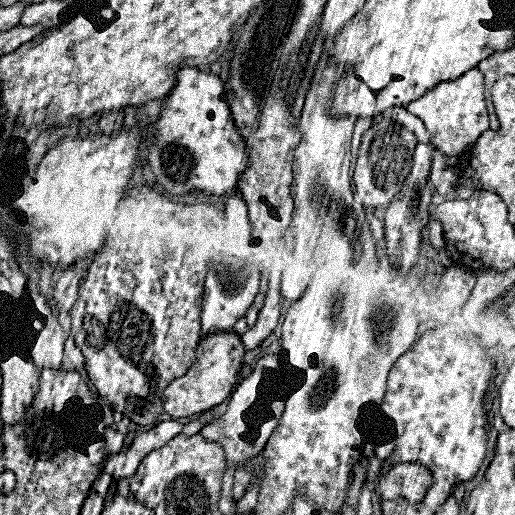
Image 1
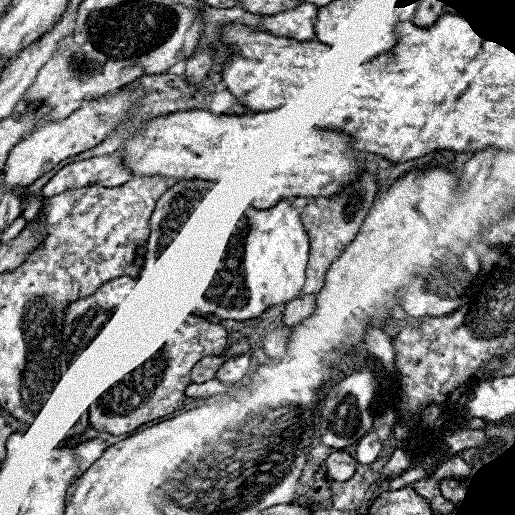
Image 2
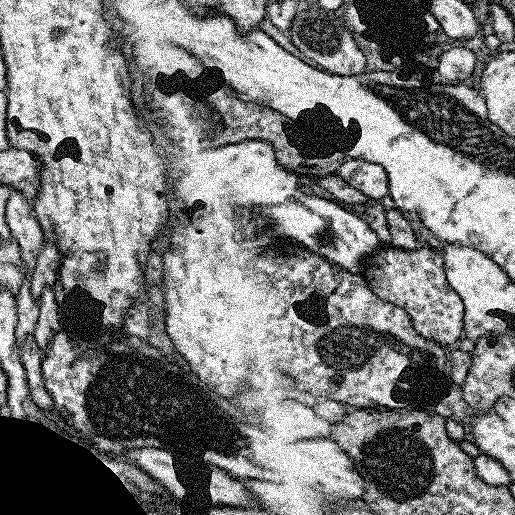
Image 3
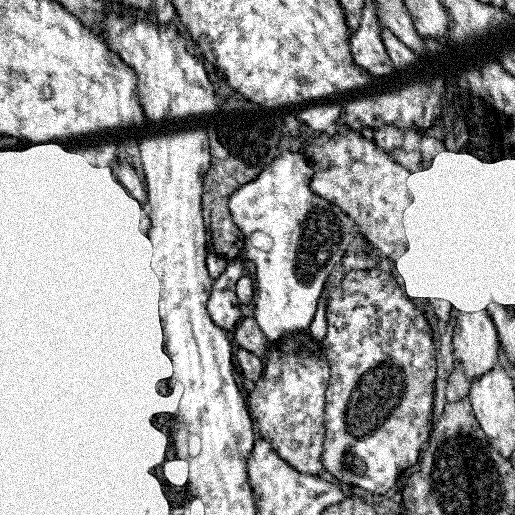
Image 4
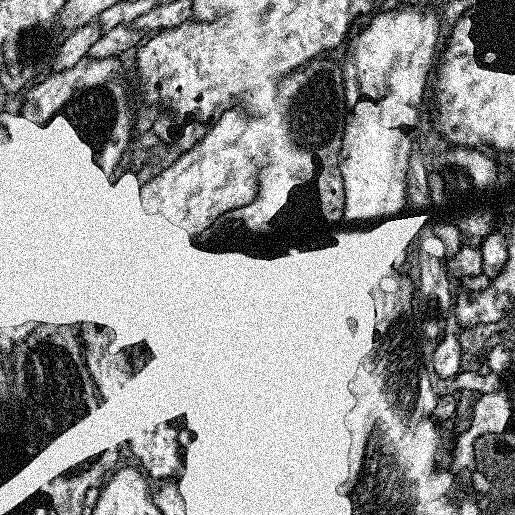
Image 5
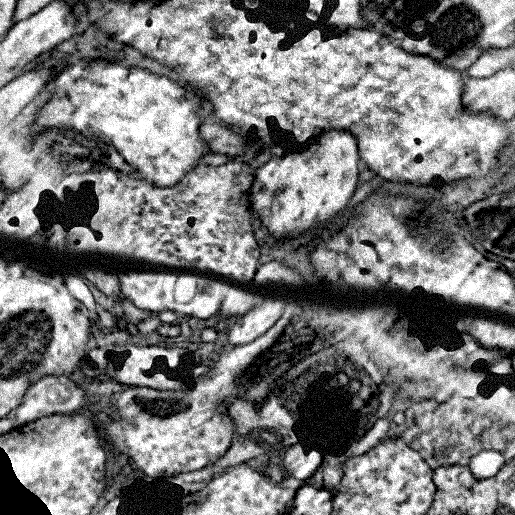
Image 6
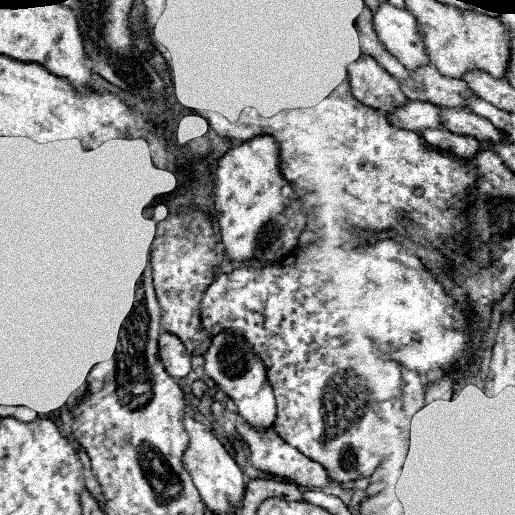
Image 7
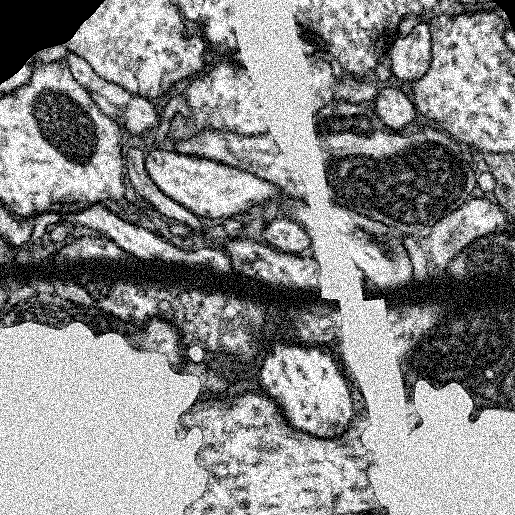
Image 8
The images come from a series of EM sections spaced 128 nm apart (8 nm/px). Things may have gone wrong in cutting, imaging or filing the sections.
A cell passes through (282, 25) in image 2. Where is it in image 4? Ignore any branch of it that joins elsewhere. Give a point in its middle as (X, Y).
(368, 51)

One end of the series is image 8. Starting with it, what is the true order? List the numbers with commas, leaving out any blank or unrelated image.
8, 6, 7, 1, 3, 4, 5, 2

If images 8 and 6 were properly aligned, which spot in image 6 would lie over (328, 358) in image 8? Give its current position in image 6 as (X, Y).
(329, 202)

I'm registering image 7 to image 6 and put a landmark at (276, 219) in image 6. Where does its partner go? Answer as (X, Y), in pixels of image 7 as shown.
(254, 231)

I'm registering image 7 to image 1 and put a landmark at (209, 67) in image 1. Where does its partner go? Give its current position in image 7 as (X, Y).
(228, 148)

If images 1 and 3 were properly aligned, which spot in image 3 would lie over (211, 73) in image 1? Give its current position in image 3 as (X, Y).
(172, 169)

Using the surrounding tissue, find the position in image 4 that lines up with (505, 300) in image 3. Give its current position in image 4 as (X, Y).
(274, 505)

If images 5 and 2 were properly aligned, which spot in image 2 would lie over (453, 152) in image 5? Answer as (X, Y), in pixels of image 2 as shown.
(463, 259)

